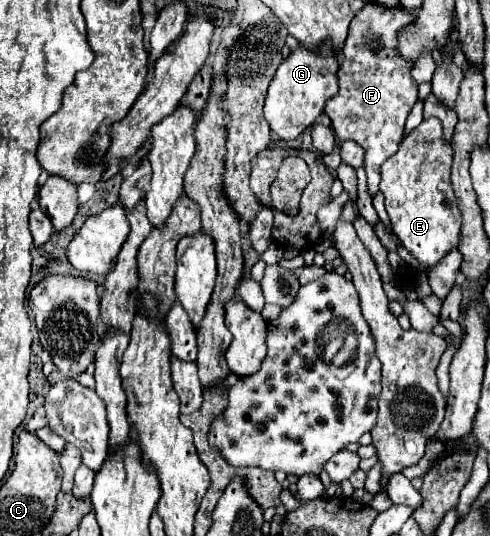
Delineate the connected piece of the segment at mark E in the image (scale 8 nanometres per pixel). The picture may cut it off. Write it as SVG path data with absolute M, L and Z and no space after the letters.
M438 118L424 120L400 142L398 152L380 168L380 192L386 198L386 212L392 220L392 230L402 246L424 266L434 268L450 250L460 244L462 212L452 190L452 146L442 138Z

